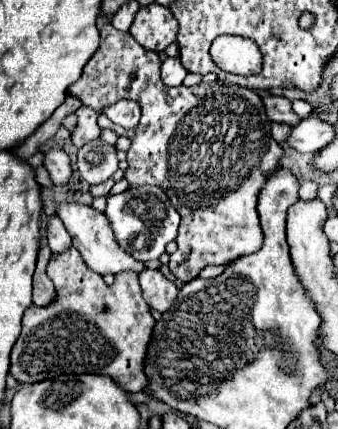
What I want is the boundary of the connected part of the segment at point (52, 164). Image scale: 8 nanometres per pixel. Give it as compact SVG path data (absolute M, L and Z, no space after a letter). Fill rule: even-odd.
M51 149L45 153L45 169L49 171L55 185L67 185L71 181L71 161L63 149Z

